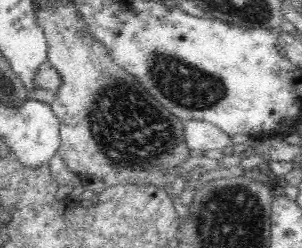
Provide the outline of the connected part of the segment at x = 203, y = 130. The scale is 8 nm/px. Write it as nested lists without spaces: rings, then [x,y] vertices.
[[[186,120],[186,143],[196,150],[234,150],[234,140],[216,126],[198,120]]]

